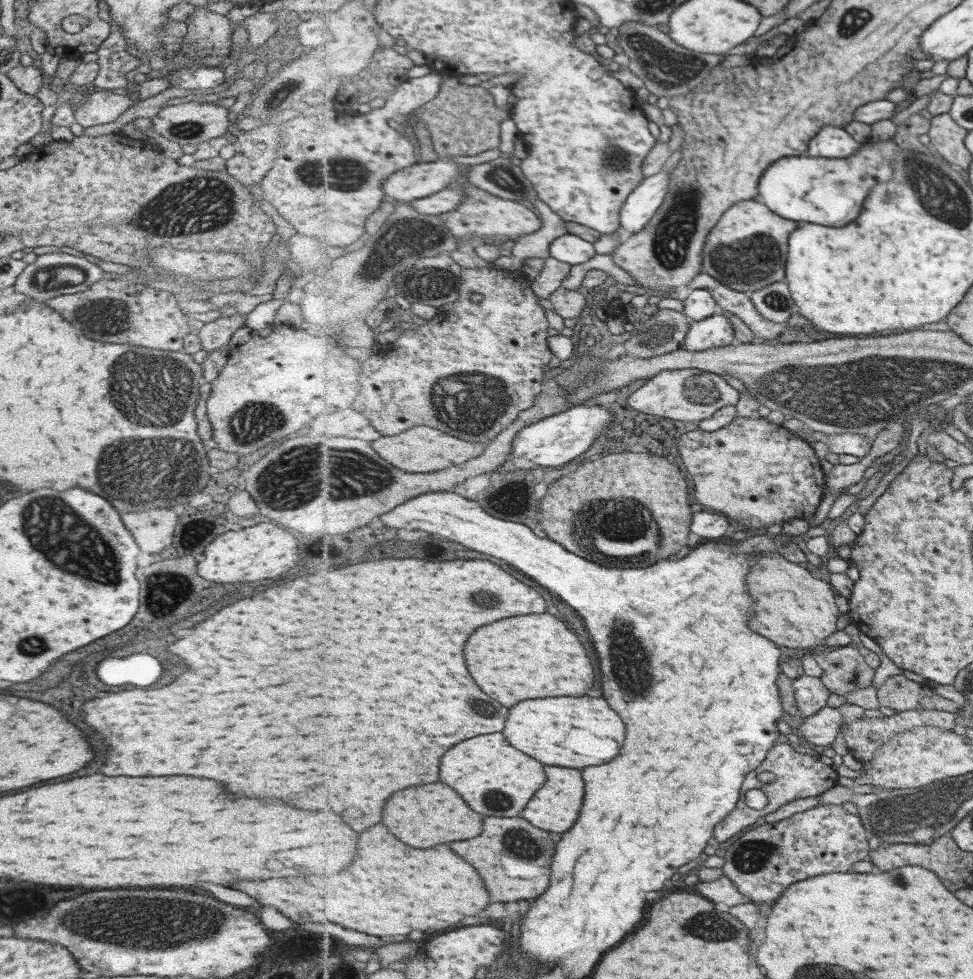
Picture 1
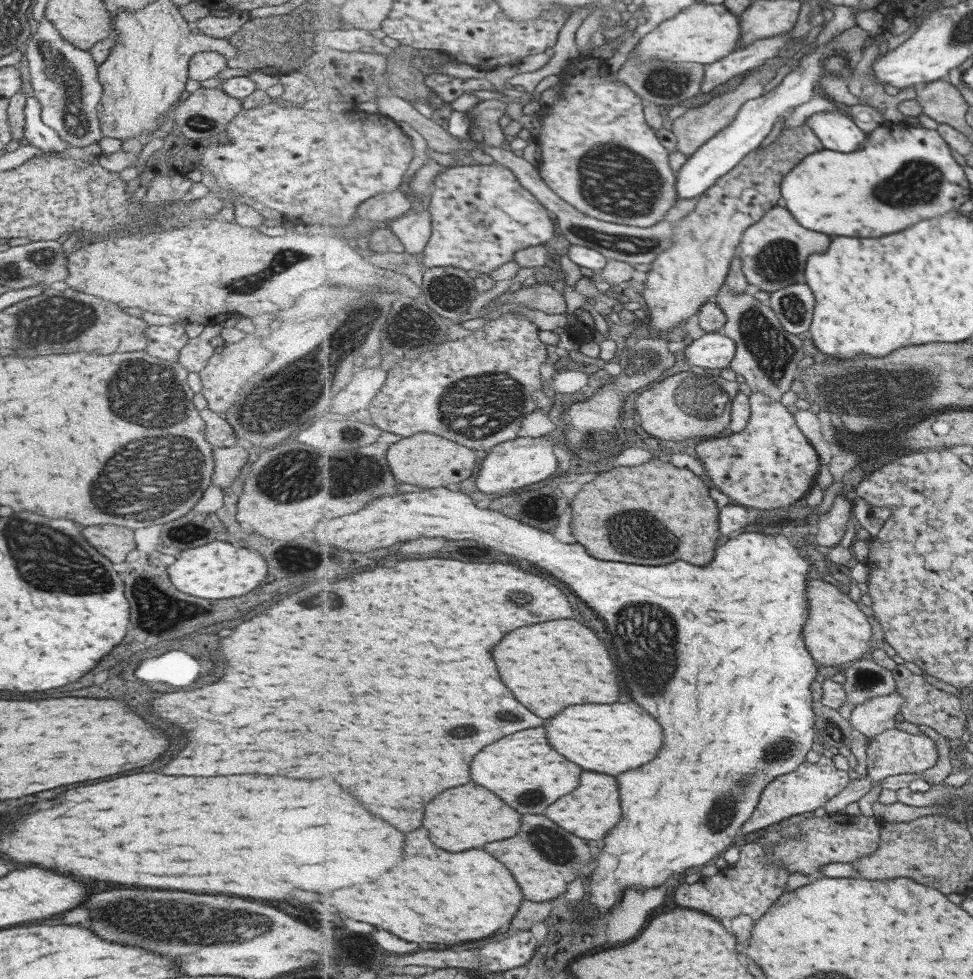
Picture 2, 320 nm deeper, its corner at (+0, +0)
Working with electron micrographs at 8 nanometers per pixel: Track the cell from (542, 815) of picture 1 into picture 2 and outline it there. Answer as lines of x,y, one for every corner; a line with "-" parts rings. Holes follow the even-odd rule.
585,772
585,784
581,784
577,792
571,792
569,796
565,796
565,800
557,800
557,804
553,804
553,808
549,808
549,812
545,814
551,820
557,820
557,824
567,828
569,832
585,840
603,840
623,818
617,778
599,774
599,772

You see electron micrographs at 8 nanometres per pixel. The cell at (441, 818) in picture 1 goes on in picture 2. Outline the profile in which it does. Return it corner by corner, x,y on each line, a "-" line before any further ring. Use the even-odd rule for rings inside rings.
467,784
461,788
451,788
443,792
429,804
429,816
425,816
425,828
433,832
437,846
449,852
465,852
471,848
481,848
489,842
513,838
523,826
523,816
515,808
509,808
495,792
479,784

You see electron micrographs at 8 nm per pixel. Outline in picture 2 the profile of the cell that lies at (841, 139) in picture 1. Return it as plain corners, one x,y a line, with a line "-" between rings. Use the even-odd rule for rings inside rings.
820,112
809,117
805,123
820,137
824,147
837,152
855,152
861,142
867,142
869,136
863,132
849,114

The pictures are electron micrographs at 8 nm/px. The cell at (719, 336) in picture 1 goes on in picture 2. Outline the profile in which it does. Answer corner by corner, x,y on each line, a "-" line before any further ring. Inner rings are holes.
707,332
685,348
685,359
692,369
729,368
737,353
735,340
718,332

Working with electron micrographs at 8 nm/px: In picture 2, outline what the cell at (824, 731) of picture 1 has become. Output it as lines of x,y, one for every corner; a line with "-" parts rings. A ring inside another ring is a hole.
897,692
887,696
877,696
853,709
850,722
854,729
865,737
879,736
881,733
895,729
897,712
905,707
905,698

